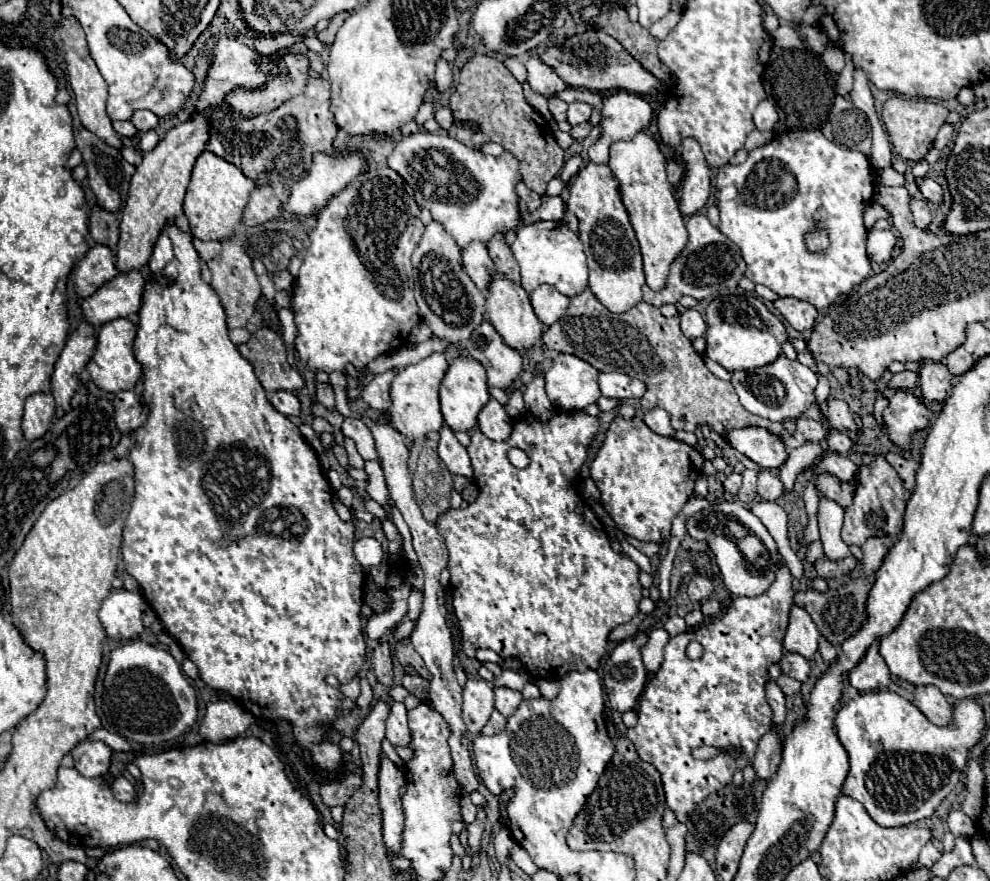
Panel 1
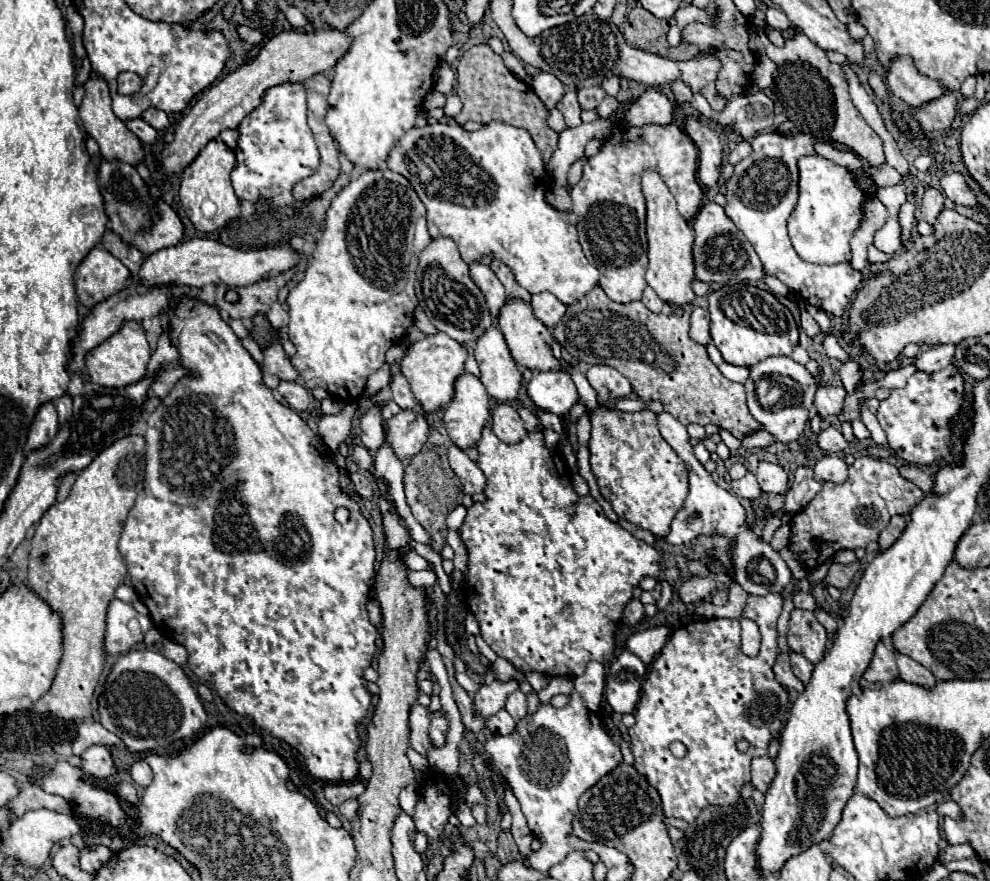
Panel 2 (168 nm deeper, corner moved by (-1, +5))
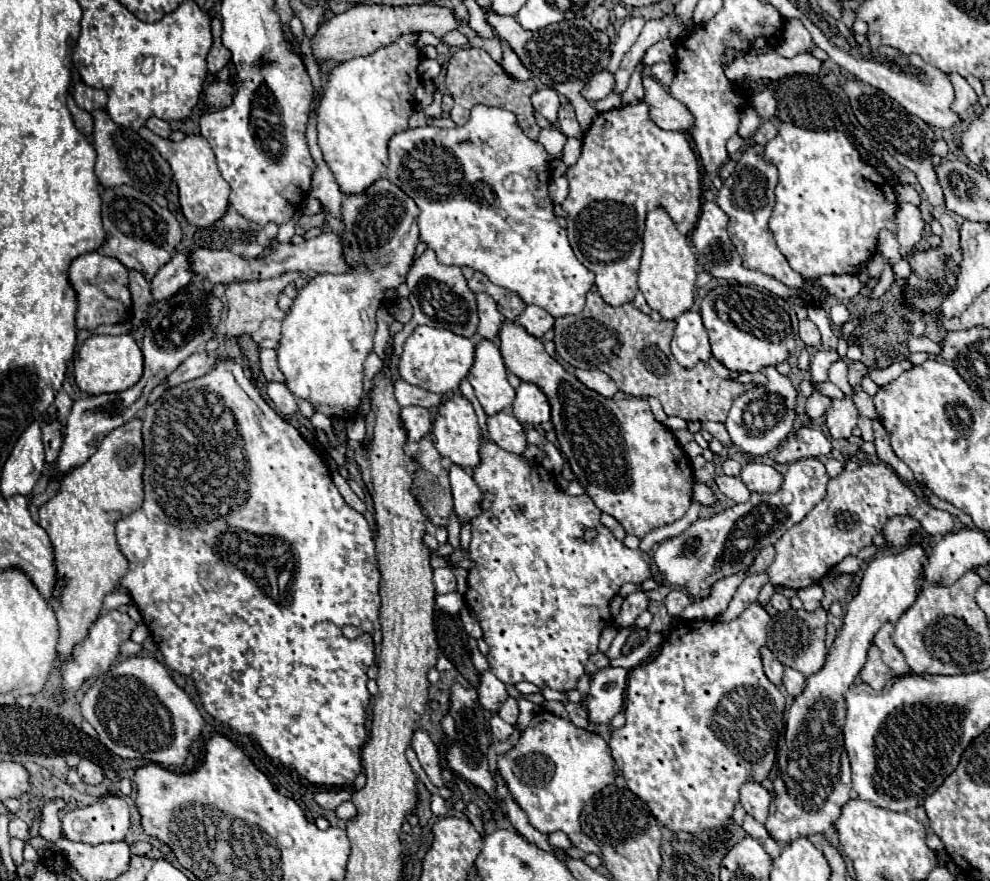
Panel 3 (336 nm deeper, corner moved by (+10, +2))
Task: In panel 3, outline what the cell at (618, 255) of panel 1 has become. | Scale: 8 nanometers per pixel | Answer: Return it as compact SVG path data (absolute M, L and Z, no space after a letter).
M645 103L625 105L607 113L599 113L583 137L583 151L579 161L567 169L567 179L569 195L561 207L565 211L569 243L575 257L595 273L595 287L605 303L613 307L631 303L637 293L637 269L641 259L645 215L657 205L663 207L683 235L695 227L695 219L699 217L701 173L687 135L681 131L659 129L649 119L649 107Z

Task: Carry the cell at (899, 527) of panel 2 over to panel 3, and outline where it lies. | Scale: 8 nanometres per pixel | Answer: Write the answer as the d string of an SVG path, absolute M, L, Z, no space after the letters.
M891 517L887 523L885 523L885 529L883 529L883 535L885 535L885 541L891 545L891 547L903 547L907 543L907 537L913 533L913 531L919 531L923 533L921 525L917 519L913 517Z

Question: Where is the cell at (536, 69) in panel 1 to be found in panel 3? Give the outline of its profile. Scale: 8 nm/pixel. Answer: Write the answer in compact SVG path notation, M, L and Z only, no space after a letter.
M547 87L537 89L531 95L531 103L533 103L533 107L535 107L537 113L541 113L547 121L551 121L553 125L557 125L557 111L559 111L561 101L559 101L555 89L547 89Z

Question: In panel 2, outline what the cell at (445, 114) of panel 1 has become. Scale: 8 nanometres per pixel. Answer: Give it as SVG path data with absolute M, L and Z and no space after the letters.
M450 94L450 96L446 98L446 106L444 106L446 116L454 118L454 116L456 116L460 110L462 110L462 102L460 102L460 98L458 98L456 94Z

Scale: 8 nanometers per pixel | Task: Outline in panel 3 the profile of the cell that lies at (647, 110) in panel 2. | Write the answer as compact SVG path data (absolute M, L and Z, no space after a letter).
M643 77L643 87L643 101L649 105L649 117L657 127L687 131L693 125L691 113L677 99L673 99L653 77Z

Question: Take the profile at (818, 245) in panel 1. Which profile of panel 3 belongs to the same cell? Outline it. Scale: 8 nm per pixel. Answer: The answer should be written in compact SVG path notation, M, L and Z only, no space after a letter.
M779 123L779 133L775 139L771 139L765 145L765 157L777 167L779 171L779 185L775 189L775 207L769 219L769 229L775 235L777 247L781 249L781 253L785 255L785 259L789 261L791 269L795 269L797 273L801 273L803 277L821 277L821 275L841 275L841 273L857 273L857 267L861 263L867 263L869 255L877 249L877 233L881 229L891 229L893 233L897 231L895 225L895 211L897 211L897 201L895 201L895 193L891 189L891 185L871 167L861 159L861 153L857 151L857 147L849 141L849 137L841 131L809 131L809 129L801 129L797 125L789 125L789 123Z

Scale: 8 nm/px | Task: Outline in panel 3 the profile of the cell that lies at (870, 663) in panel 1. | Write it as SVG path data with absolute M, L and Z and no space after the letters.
M871 645L869 647L869 655L867 655L867 663L865 663L865 667L861 669L861 679L869 685L869 687L873 687L873 689L881 689L891 677L893 677L893 671L881 661L881 653L879 653L879 649L875 647L875 645Z

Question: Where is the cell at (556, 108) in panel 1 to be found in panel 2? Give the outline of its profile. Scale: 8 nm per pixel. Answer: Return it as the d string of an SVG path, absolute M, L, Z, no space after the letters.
M568 90L566 96L560 100L560 104L556 106L564 118L566 118L566 126L580 126L582 120L580 120L580 104L578 104L578 98L576 98L576 90Z

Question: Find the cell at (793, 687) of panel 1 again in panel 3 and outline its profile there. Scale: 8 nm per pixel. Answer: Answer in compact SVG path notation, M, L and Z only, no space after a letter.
M767 647L761 649L761 657L763 657L763 669L765 669L767 679L779 687L781 685L781 675L783 675L783 665L775 659L775 655Z

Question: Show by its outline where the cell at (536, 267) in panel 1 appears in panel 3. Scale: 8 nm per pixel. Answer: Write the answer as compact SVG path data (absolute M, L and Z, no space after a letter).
M485 105L473 107L469 121L455 129L425 125L393 135L385 171L385 179L393 181L417 203L421 211L417 219L421 241L435 251L443 265L467 265L481 271L495 285L519 293L525 303L539 305L553 317L577 315L595 277L577 261L567 241L567 231L553 215L553 203L547 195L549 177L549 155L521 131L515 115Z

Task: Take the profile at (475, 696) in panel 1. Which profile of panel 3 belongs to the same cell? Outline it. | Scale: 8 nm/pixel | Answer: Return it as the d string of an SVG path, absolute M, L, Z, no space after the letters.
M485 671L481 675L481 683L479 683L479 689L477 689L477 695L479 695L479 705L487 711L497 711L505 699L507 699L507 691L505 691L505 685L491 673L491 671Z

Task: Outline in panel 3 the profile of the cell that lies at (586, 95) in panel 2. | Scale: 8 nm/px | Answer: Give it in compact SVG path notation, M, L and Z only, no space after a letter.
M603 71L603 73L597 73L581 91L581 95L595 103L599 99L605 99L609 93L613 91L613 75L609 71Z

